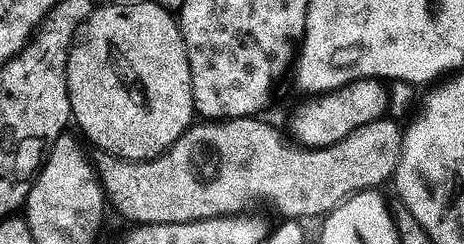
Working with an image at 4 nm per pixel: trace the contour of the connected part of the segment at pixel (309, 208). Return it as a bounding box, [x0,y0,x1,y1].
[101,117,405,225]

